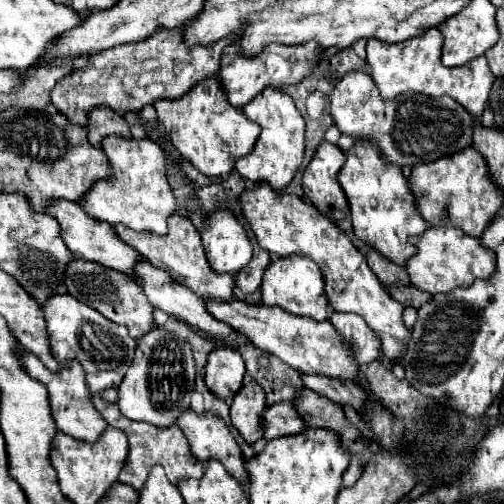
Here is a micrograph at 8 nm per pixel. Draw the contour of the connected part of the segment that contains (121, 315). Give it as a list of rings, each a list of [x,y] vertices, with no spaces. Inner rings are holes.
[[[78,259],[68,265],[66,285],[68,285],[68,293],[74,295],[78,301],[92,305],[92,309],[98,309],[98,313],[102,313],[106,319],[110,319],[118,325],[126,325],[132,339],[140,339],[146,331],[156,329],[154,315],[152,315],[154,309],[152,309],[152,305],[148,305],[148,299],[144,297],[144,289],[140,289],[140,285],[136,285],[136,281],[132,277],[128,277],[120,271],[106,269],[98,263],[86,261],[86,259]]]

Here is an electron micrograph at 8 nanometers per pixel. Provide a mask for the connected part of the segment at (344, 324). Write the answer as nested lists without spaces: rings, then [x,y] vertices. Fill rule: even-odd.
[[[332,313],[330,323],[338,333],[352,345],[358,361],[364,361],[364,367],[380,357],[380,341],[376,333],[362,321],[360,315],[352,313]]]

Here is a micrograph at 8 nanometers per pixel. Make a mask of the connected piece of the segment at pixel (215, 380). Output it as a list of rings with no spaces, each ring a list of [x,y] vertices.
[[[216,347],[206,361],[204,381],[206,387],[220,399],[230,401],[236,391],[242,387],[244,379],[244,359],[238,349],[232,347]]]

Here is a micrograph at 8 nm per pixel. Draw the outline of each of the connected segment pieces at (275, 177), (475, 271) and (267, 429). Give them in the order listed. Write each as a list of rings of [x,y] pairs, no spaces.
[[[264,89],[246,107],[244,115],[262,127],[262,133],[254,145],[254,151],[236,161],[236,171],[250,183],[268,183],[274,191],[282,191],[294,179],[304,157],[304,117],[296,109],[292,97],[278,89]]]
[[[428,227],[424,235],[416,239],[418,253],[408,261],[406,271],[414,287],[428,291],[430,295],[436,293],[450,293],[452,289],[466,289],[476,279],[490,277],[496,271],[496,257],[490,249],[480,245],[476,237],[468,237],[460,233],[460,229],[452,227]]]
[[[290,401],[274,403],[266,407],[264,417],[262,417],[262,429],[264,429],[264,439],[270,441],[274,437],[284,437],[284,435],[296,435],[304,431],[306,423],[298,415],[296,407]]]

